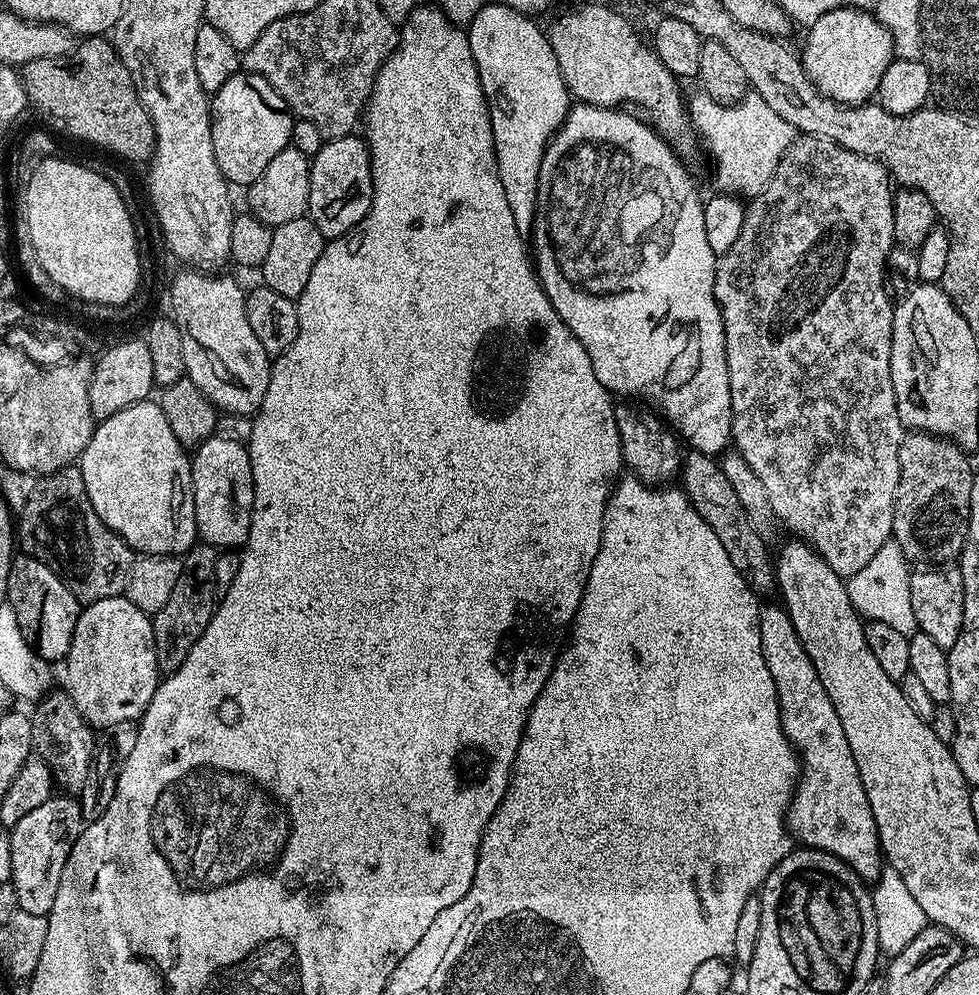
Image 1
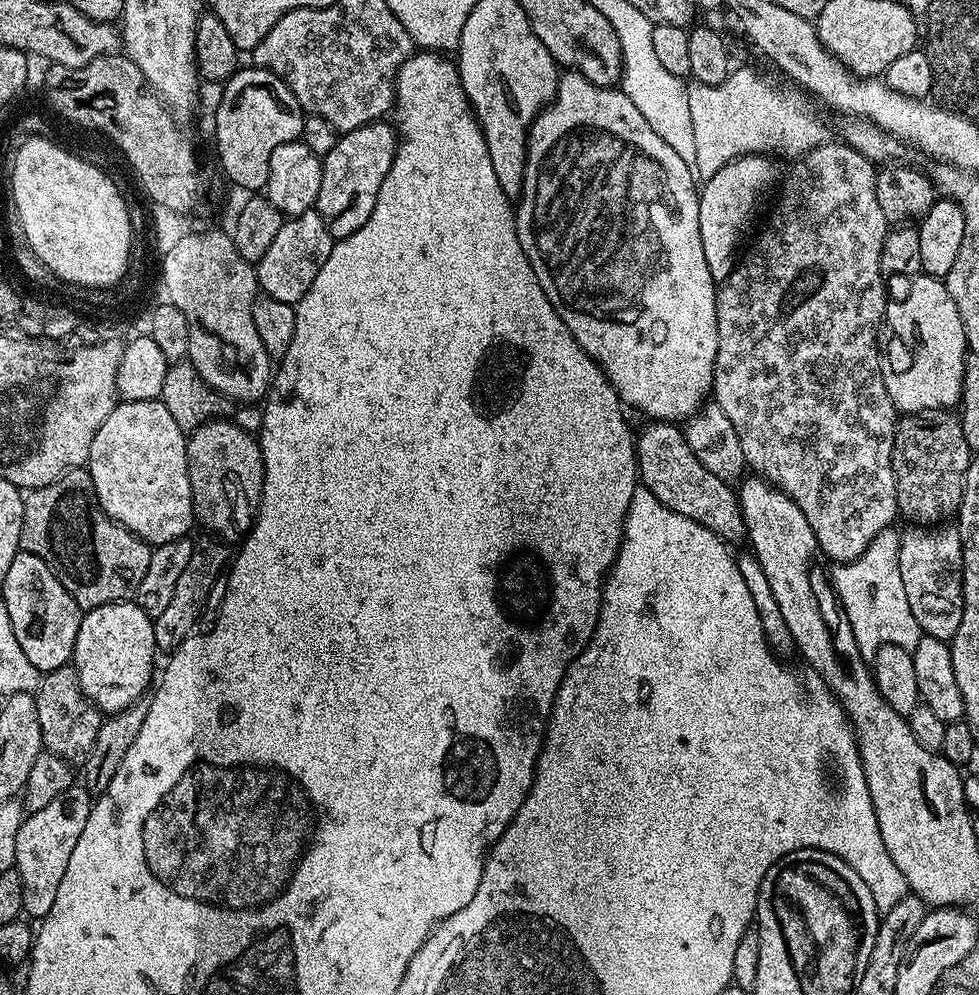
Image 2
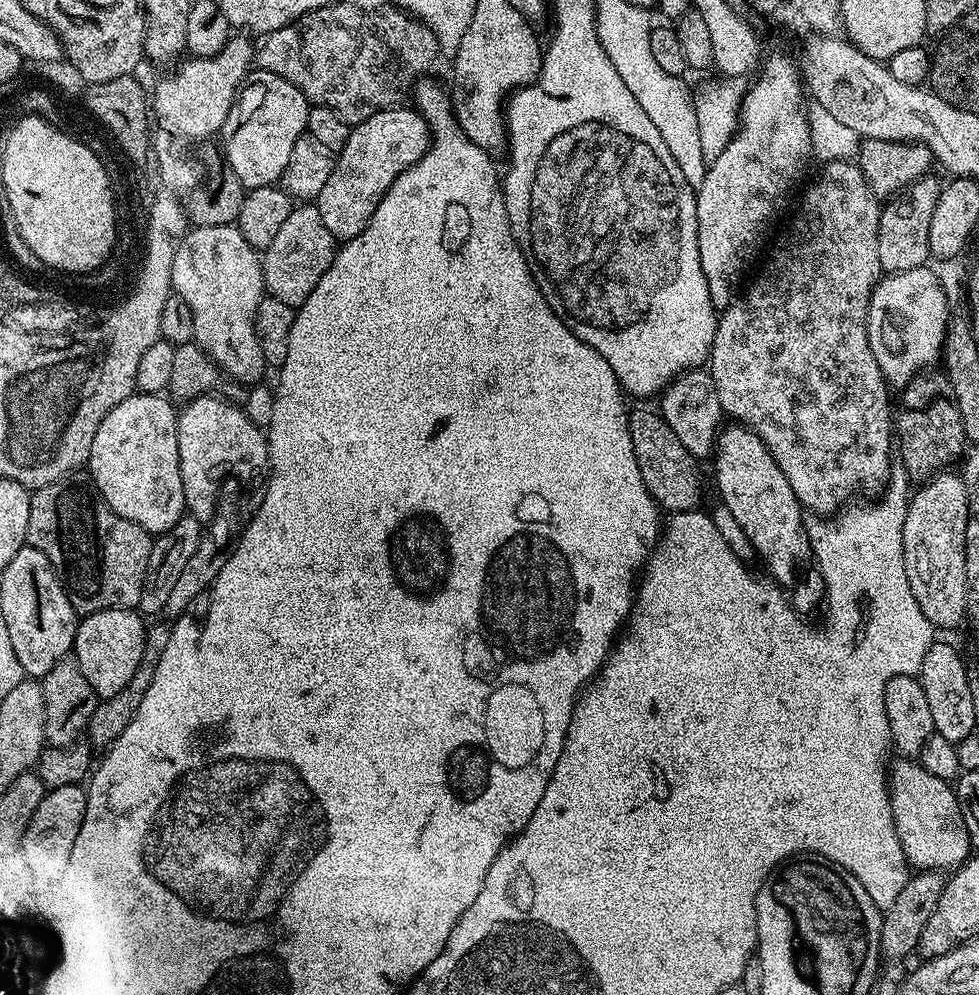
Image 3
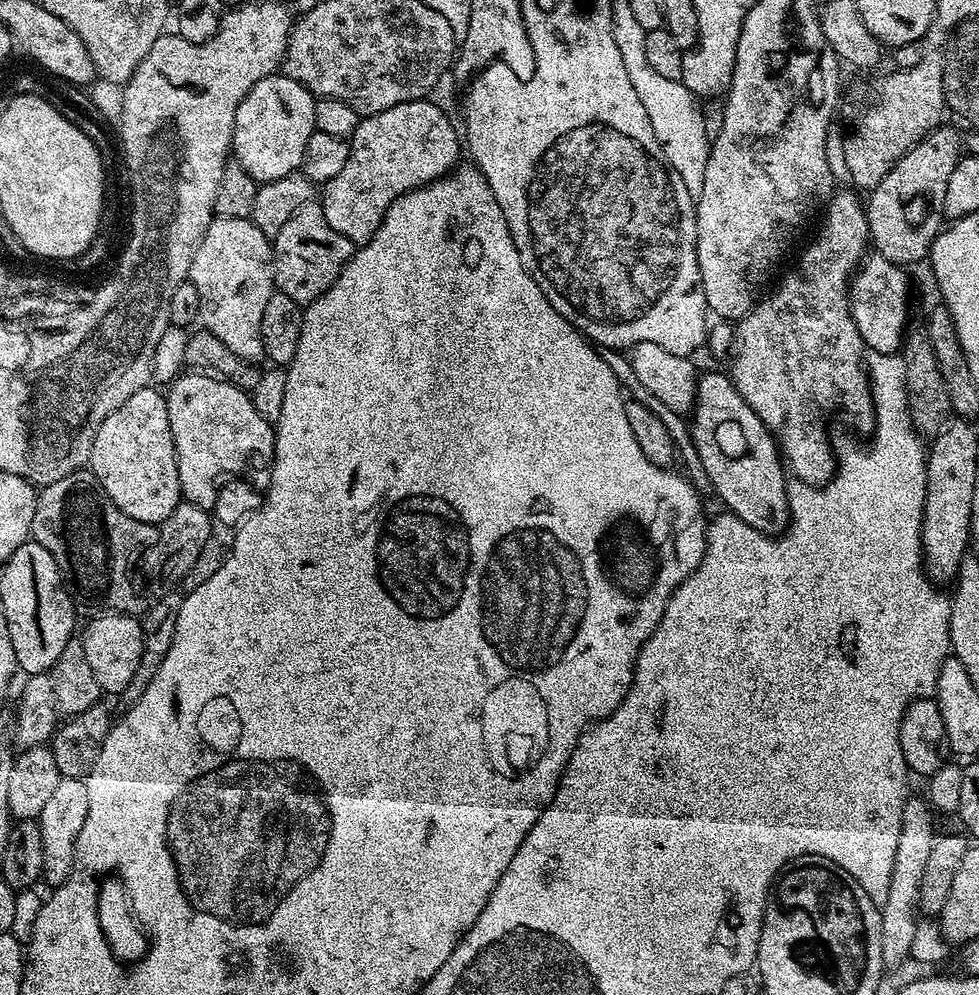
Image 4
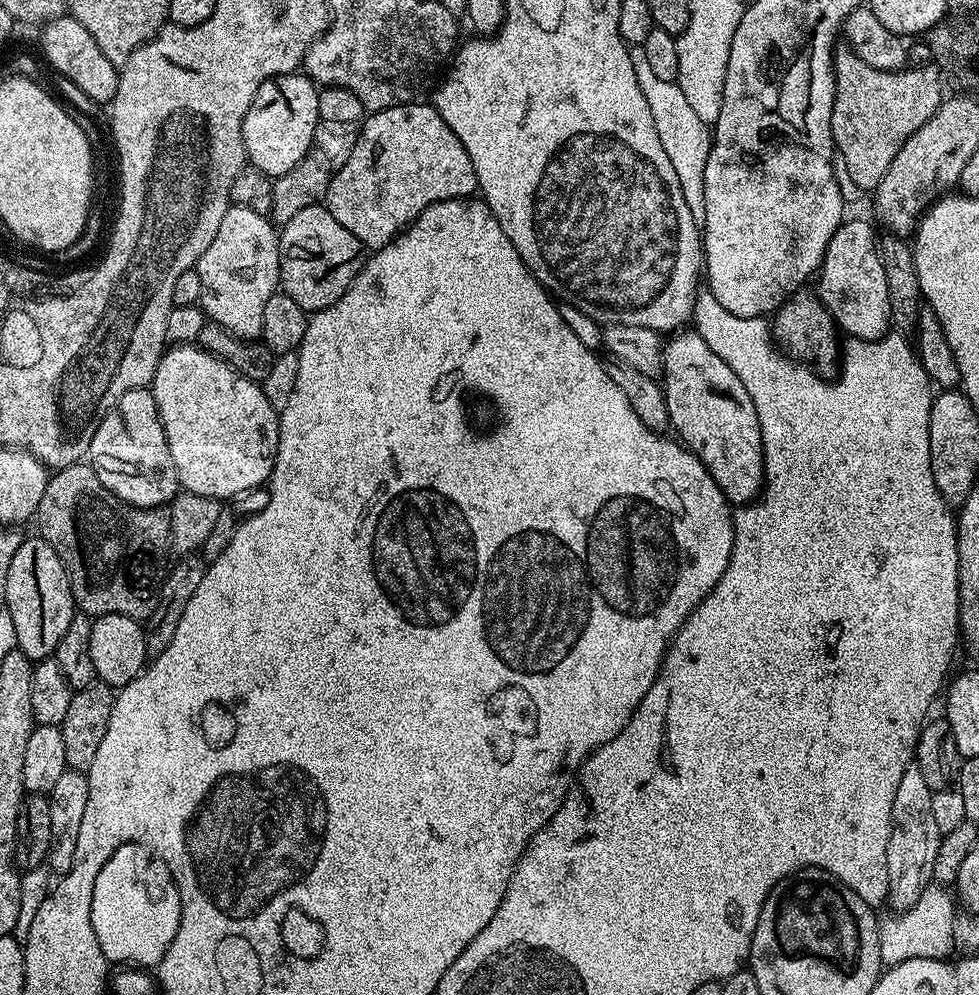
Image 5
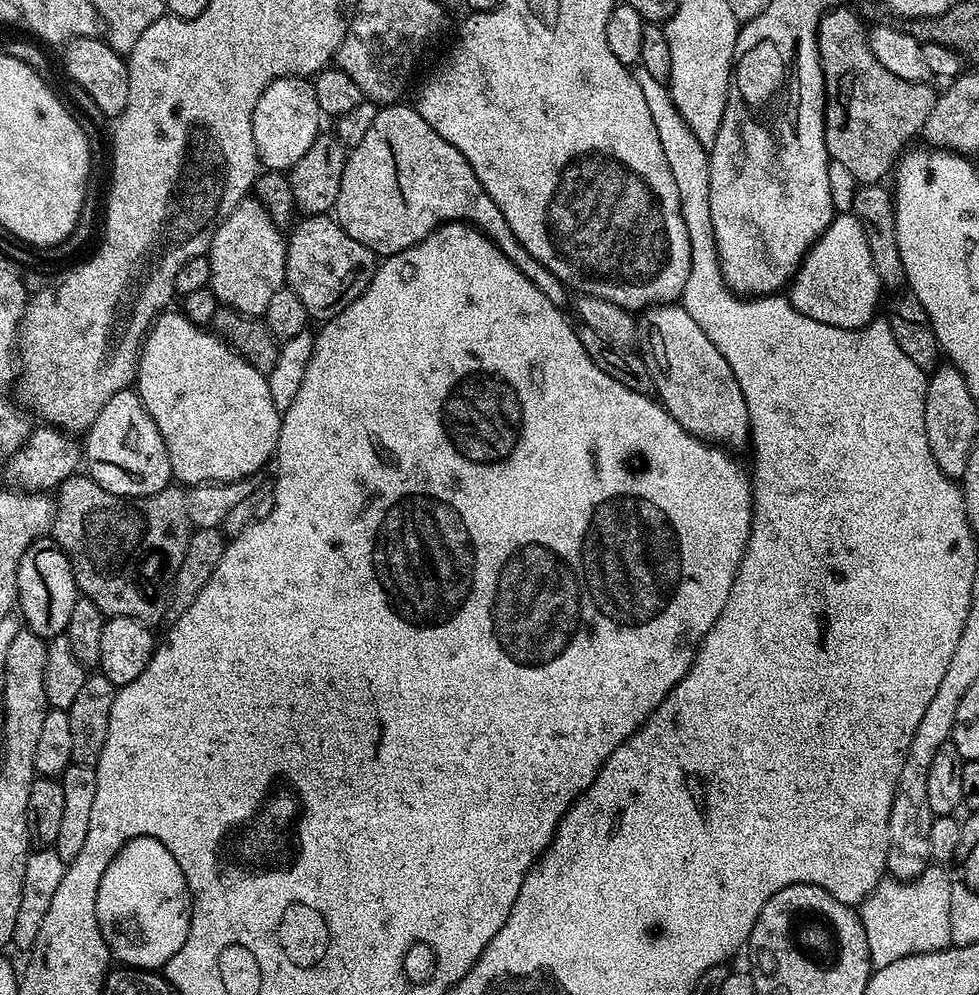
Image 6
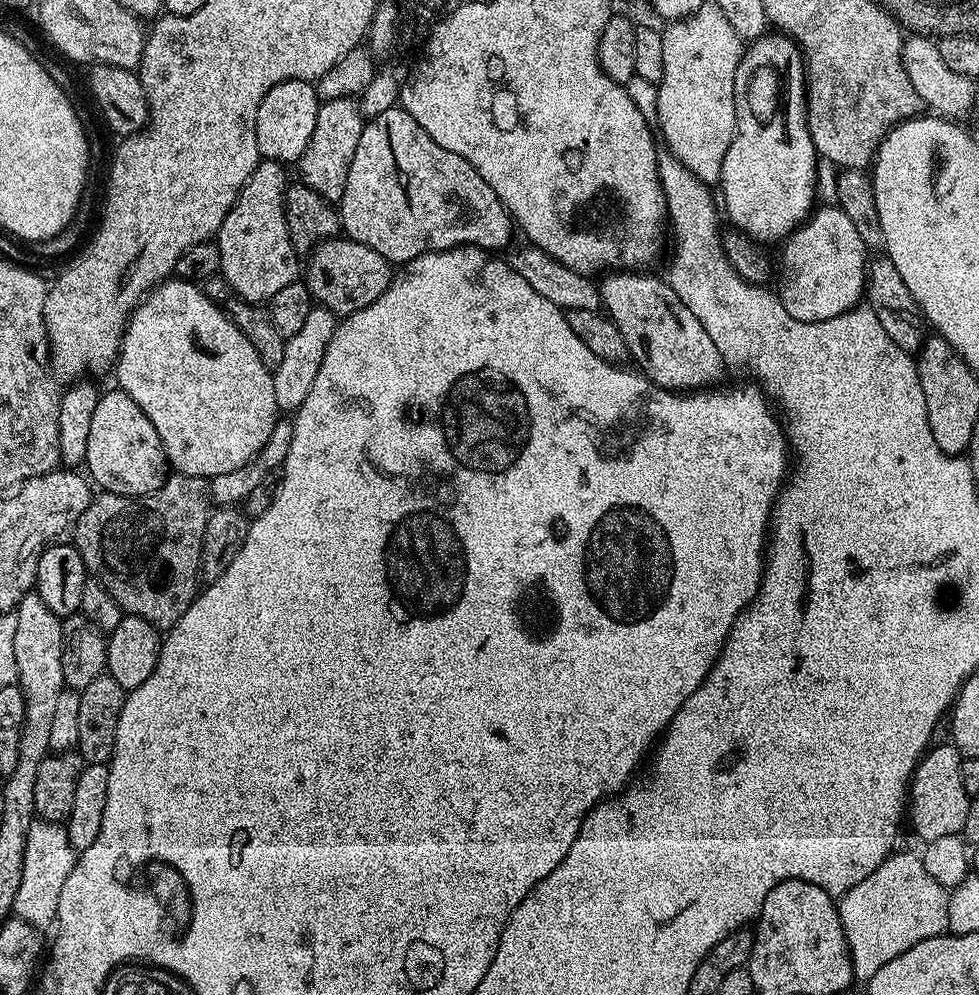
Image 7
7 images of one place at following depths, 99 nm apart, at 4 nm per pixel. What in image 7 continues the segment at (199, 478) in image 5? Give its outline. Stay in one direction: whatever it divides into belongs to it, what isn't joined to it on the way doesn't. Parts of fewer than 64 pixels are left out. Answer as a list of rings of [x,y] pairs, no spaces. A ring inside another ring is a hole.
[[[169,278],[164,283],[156,285],[151,293],[144,297],[141,304],[136,307],[136,311],[128,319],[124,340],[120,343],[120,355],[116,357],[114,365],[115,372],[116,380],[120,383],[117,385],[126,394],[130,394],[130,398],[134,398],[134,402],[138,402],[138,406],[142,406],[142,414],[146,414],[146,418],[150,418],[150,422],[154,422],[154,430],[158,430],[158,438],[162,442],[169,465],[182,476],[211,478],[246,466],[246,462],[253,460],[258,454],[258,450],[262,450],[262,446],[266,446],[278,419],[278,409],[274,402],[272,372],[262,362],[258,350],[254,350],[250,338],[246,338],[246,334],[242,334],[242,330],[238,330],[238,326],[234,326],[234,322],[223,307],[214,303],[205,294],[199,283],[191,280]]]

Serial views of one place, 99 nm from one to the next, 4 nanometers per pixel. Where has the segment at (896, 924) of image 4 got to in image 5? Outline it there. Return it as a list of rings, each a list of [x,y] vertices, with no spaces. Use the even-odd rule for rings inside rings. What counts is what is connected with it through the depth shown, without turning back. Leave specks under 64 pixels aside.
[[[915,764],[908,766],[898,782],[891,807],[891,834],[886,846],[887,903],[893,911],[904,911],[914,906],[922,891],[933,883],[934,861],[943,836],[933,817],[934,790],[928,787],[926,778]]]

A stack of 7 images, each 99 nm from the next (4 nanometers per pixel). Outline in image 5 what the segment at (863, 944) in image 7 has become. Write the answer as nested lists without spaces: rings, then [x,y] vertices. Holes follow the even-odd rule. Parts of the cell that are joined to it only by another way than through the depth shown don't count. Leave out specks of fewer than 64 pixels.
[[[933,882],[922,891],[922,896],[914,906],[889,914],[885,920],[883,917],[879,921],[881,965],[901,964],[914,958],[949,959],[956,952],[954,944],[954,926],[958,917],[956,908],[958,909],[958,904],[953,893],[947,887]]]

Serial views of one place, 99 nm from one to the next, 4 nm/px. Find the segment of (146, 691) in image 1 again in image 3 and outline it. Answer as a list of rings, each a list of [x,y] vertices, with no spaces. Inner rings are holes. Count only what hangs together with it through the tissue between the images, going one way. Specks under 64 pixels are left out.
[[[107,608],[91,612],[76,625],[74,655],[86,682],[96,691],[97,697],[107,698],[118,694],[134,678],[134,670],[142,662],[146,620],[139,611],[130,608]]]

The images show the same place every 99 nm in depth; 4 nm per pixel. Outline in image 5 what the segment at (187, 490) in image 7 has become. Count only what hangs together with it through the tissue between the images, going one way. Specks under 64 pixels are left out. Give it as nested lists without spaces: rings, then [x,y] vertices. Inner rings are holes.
[[[81,462],[71,464],[65,468],[55,469],[49,475],[46,482],[46,490],[42,493],[42,502],[38,502],[38,510],[34,517],[34,524],[40,527],[38,532],[39,539],[44,540],[50,546],[54,546],[54,550],[58,554],[60,561],[64,563],[64,568],[68,571],[68,581],[72,587],[72,599],[75,607],[79,609],[85,616],[98,617],[106,614],[122,614],[129,616],[141,622],[147,621],[150,614],[154,614],[154,606],[156,605],[156,593],[158,585],[162,580],[162,573],[165,571],[164,555],[169,555],[172,535],[170,534],[170,518],[168,517],[168,508],[133,508],[127,504],[125,500],[119,500],[110,490],[106,490],[106,486],[102,486],[102,482],[98,478],[98,474],[92,468],[91,463]]]

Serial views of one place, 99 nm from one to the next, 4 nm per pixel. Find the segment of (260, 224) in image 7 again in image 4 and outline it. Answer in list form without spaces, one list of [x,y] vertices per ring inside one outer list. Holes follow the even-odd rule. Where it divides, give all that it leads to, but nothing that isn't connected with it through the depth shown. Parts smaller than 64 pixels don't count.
[[[216,216],[192,254],[188,279],[198,290],[199,323],[214,338],[219,338],[238,358],[260,362],[265,359],[262,346],[262,313],[274,291],[272,244],[251,219]]]

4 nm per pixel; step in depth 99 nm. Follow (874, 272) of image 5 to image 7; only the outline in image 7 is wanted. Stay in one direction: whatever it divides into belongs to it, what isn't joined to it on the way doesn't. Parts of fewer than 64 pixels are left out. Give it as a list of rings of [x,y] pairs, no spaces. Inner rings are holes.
[[[820,206],[809,215],[808,219],[783,241],[784,253],[778,260],[778,276],[780,272],[780,288],[778,295],[782,306],[786,306],[786,314],[790,318],[798,318],[802,322],[822,322],[826,318],[834,318],[838,314],[846,314],[861,303],[866,292],[866,249],[862,242],[862,234],[854,227],[854,222],[846,218],[846,214],[838,206]]]

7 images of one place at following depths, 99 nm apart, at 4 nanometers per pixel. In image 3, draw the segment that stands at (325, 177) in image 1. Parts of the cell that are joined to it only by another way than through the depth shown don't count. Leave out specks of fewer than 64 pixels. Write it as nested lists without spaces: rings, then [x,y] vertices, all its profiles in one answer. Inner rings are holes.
[[[412,106],[375,112],[355,125],[350,138],[346,138],[346,146],[335,157],[330,179],[322,186],[322,194],[314,201],[318,214],[322,214],[322,222],[326,222],[326,230],[340,242],[362,234],[394,178],[398,178],[402,170],[414,166],[429,143],[428,124]]]

